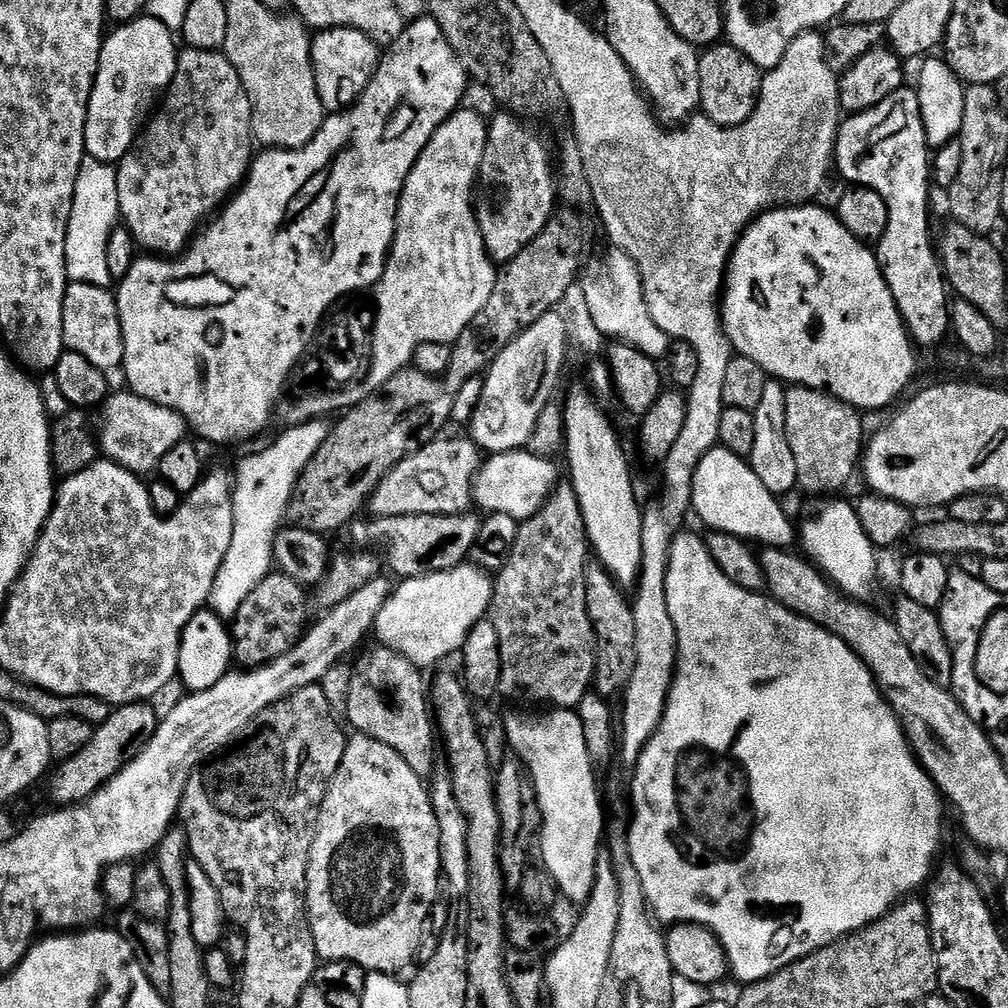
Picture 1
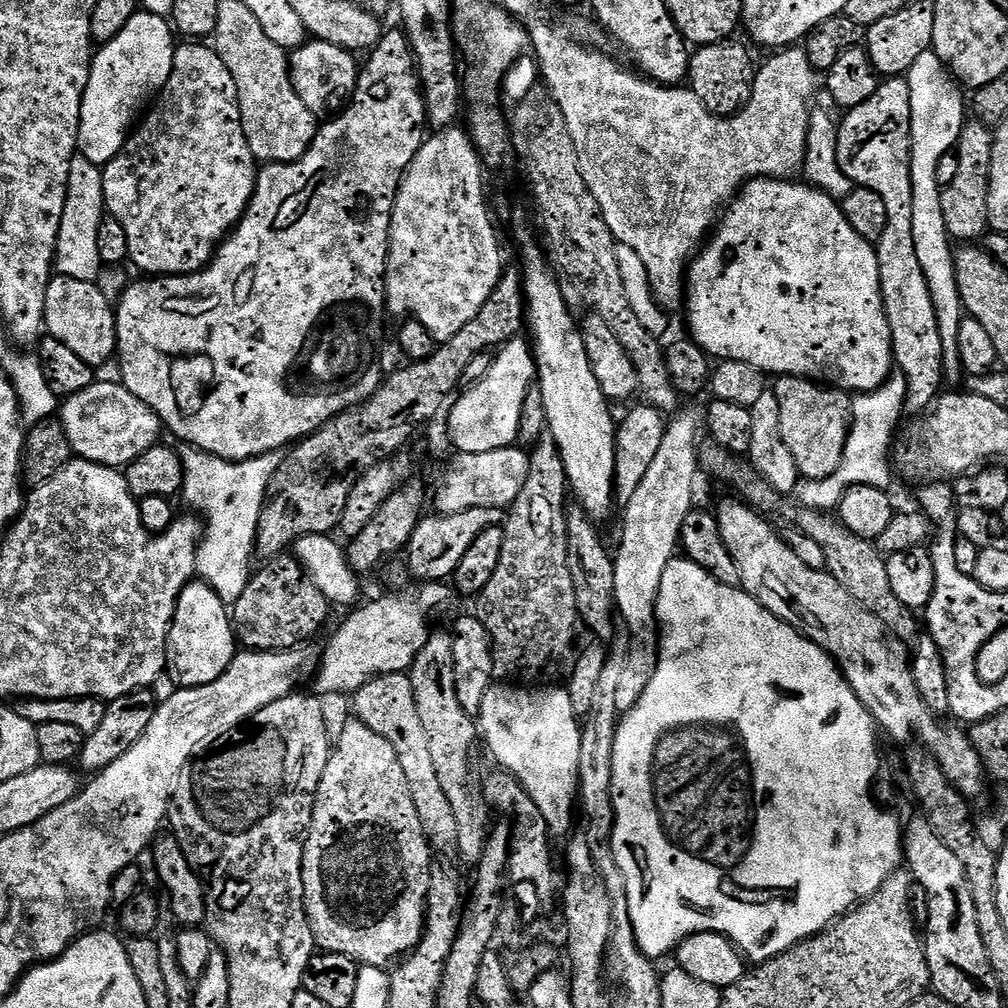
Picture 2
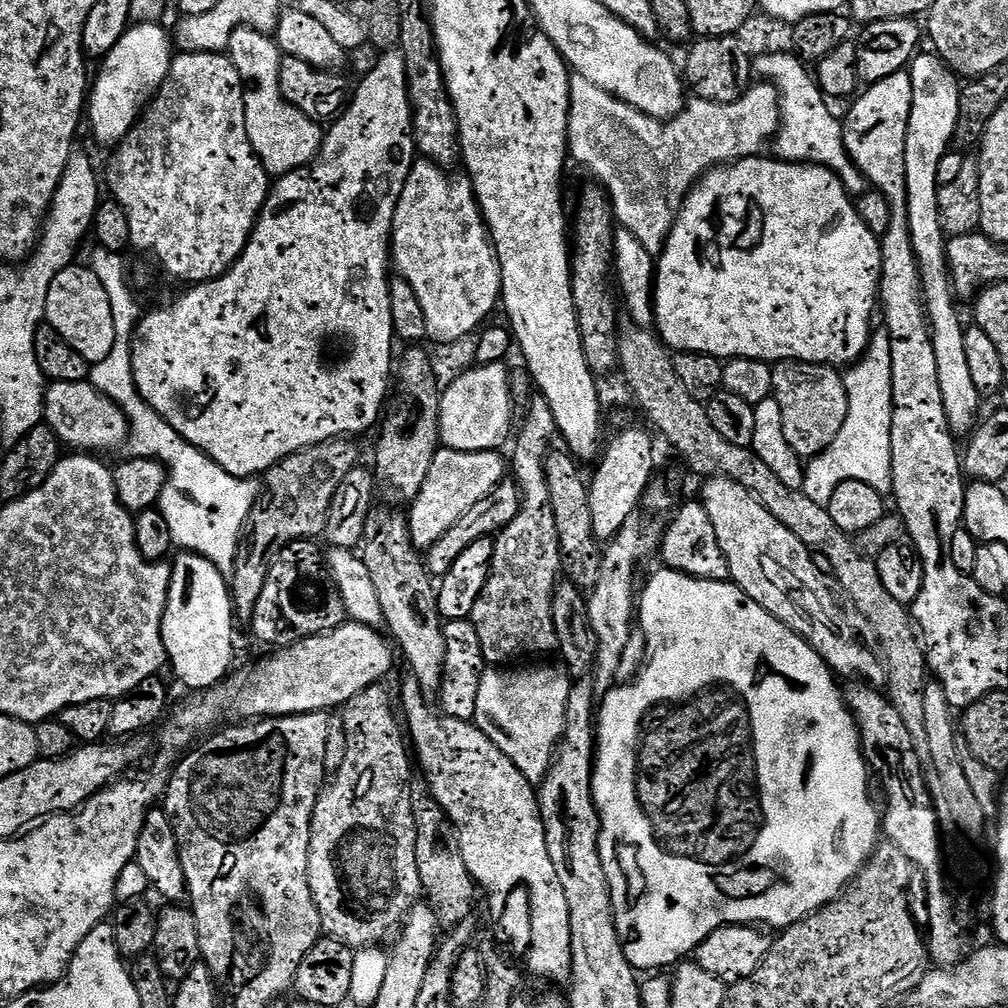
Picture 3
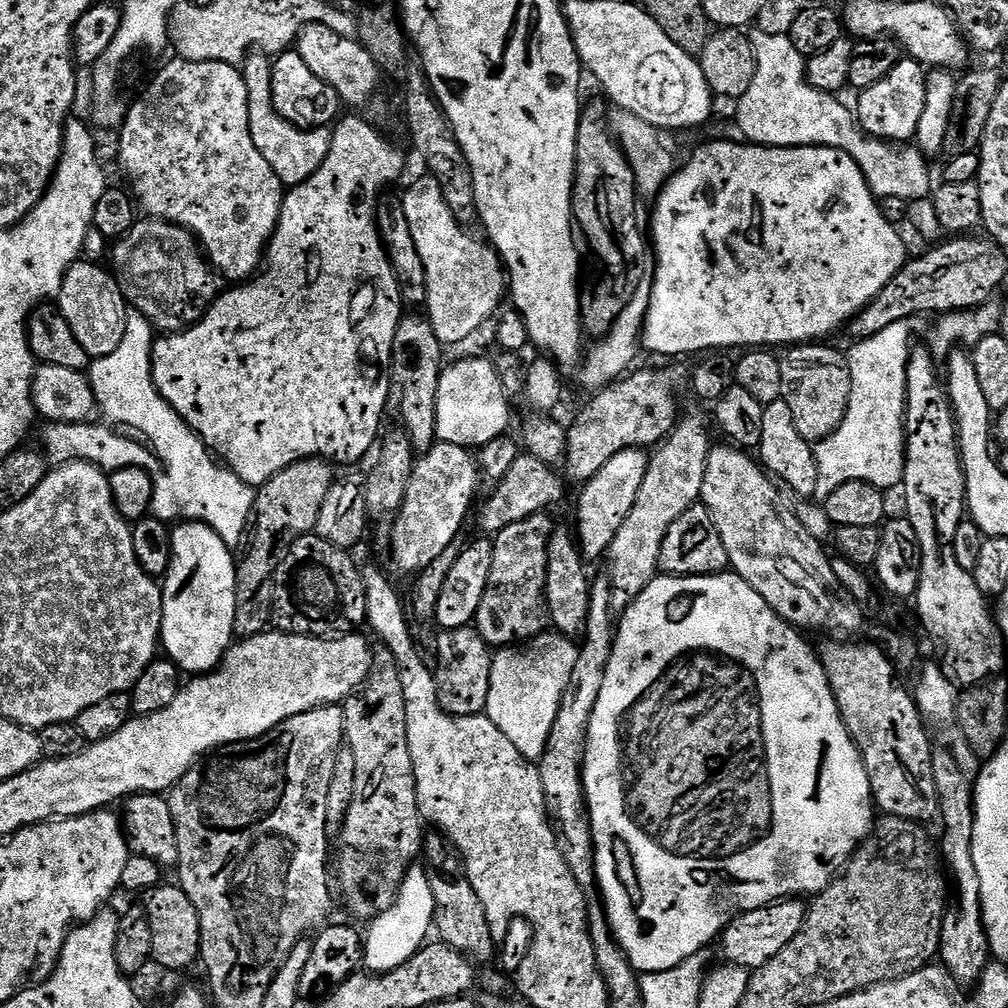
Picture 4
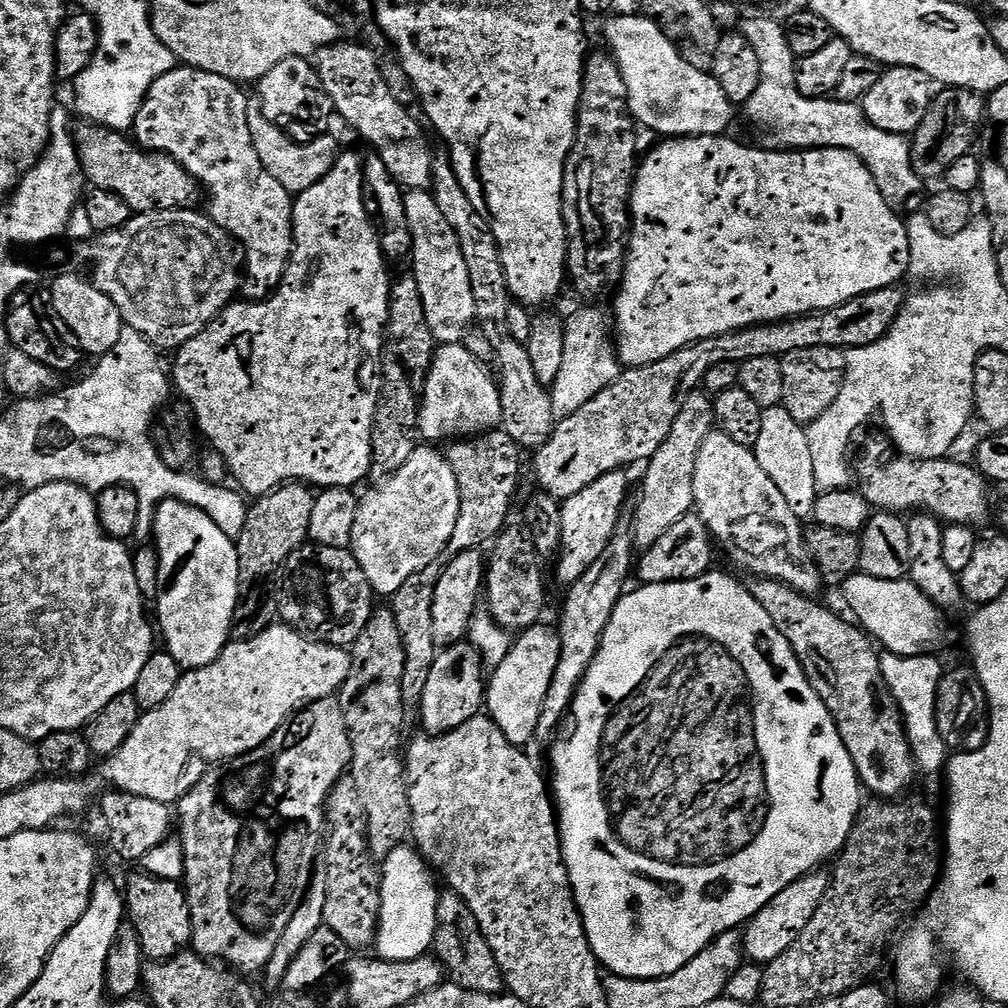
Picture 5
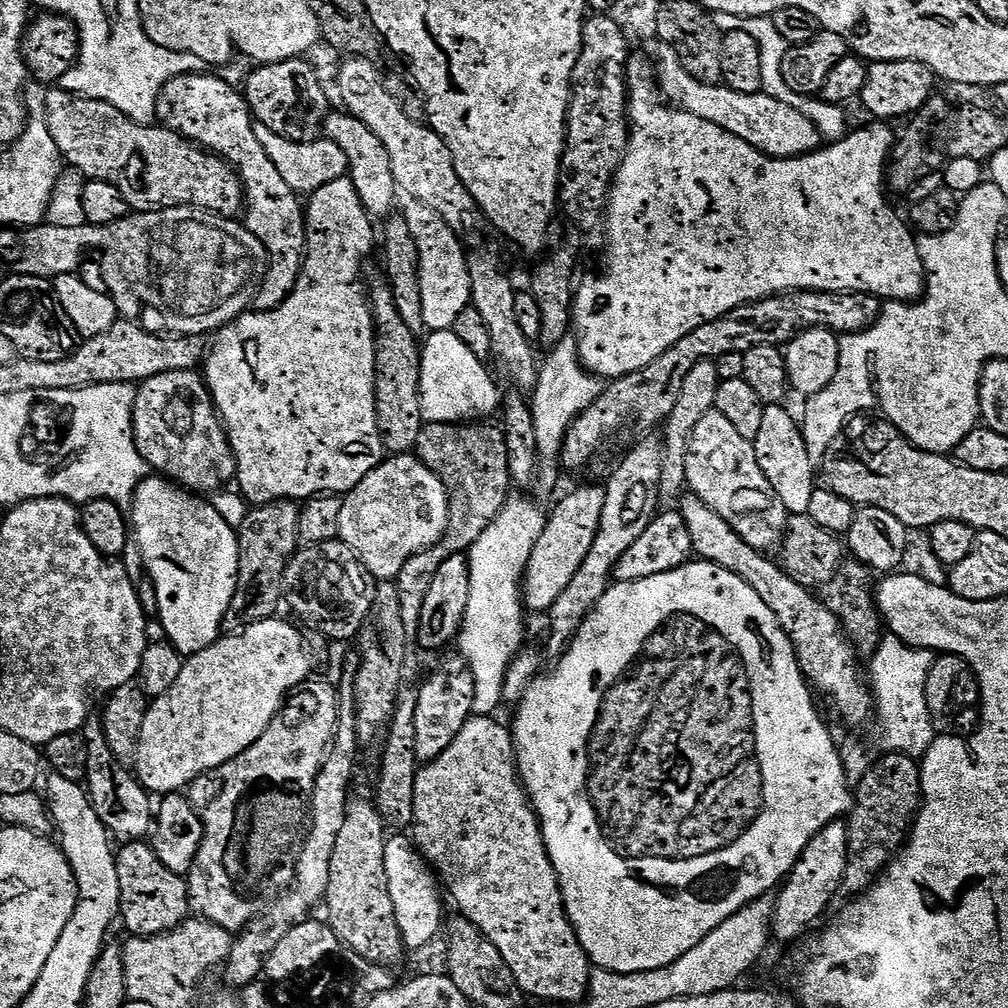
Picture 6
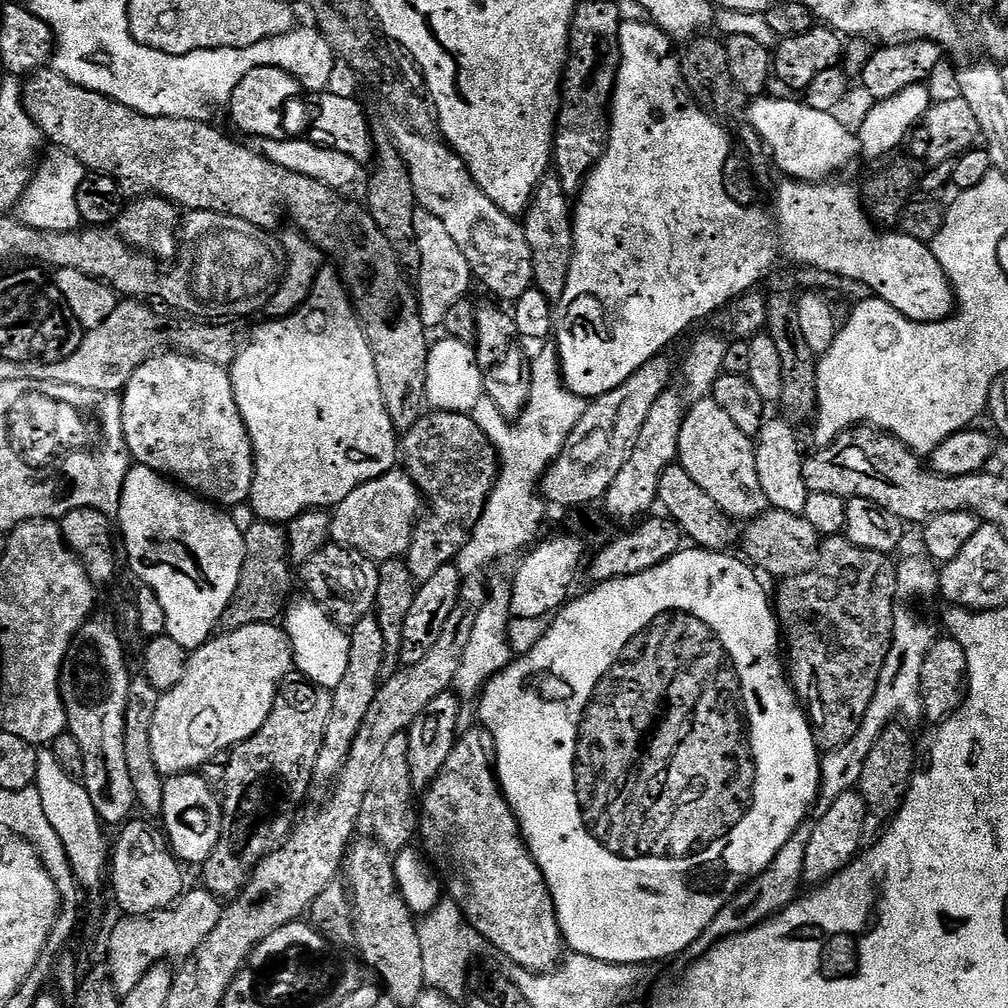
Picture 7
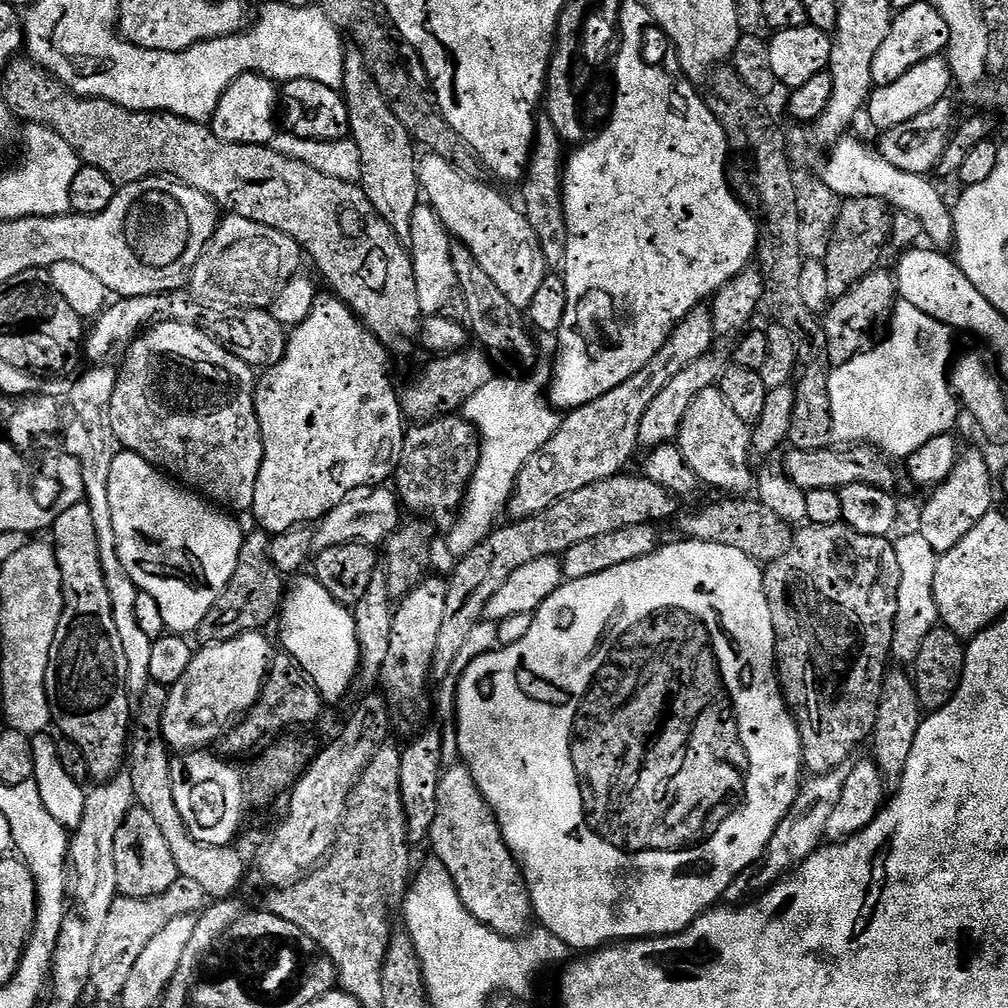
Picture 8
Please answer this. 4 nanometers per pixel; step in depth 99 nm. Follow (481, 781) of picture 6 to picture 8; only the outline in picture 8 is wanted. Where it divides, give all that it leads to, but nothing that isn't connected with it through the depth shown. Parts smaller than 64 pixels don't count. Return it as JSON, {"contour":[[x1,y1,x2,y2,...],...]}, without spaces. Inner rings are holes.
{"contour":[[463,762,445,767,440,774,438,814,434,818,431,844,436,851,435,859,446,866,456,883,461,902,482,926,513,938,525,935,533,927,532,899,520,864,506,846,500,823]]}

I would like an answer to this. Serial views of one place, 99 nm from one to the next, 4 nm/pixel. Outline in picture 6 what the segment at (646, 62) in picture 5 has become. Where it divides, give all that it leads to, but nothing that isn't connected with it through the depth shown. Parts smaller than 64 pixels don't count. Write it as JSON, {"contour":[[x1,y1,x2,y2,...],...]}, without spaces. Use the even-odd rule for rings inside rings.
{"contour":[[669,48,662,50,658,56,660,62,656,65,656,80,661,95,673,107,722,126,728,133,742,138,759,152,776,159,808,155,809,152,821,147,824,138,817,126,792,105,763,92,754,95,742,94,722,84,700,83,685,70,675,51]]}

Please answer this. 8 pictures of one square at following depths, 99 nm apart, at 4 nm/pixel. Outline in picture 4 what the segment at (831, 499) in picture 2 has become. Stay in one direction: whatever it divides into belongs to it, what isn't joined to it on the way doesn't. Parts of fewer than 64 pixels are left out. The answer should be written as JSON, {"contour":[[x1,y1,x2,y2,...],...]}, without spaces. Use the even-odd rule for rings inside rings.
{"contour":[[909,320,896,322,892,326,888,326,882,330,881,334,876,334,870,339,859,340,853,343,852,348,847,349,845,360,848,364,848,373,850,374,850,398,847,400,846,414,843,416,842,422,836,427,831,435,824,440,820,440,813,452,815,454,815,464,818,470,818,478,815,480,814,498,817,503,822,504,826,498,838,489,841,485,845,485,850,481,866,481,881,490,889,490,888,488,901,485,904,478,905,470,905,442,907,437,904,434,904,412,905,412,905,382,906,382,906,366,908,365,908,354,911,351,910,334,912,332,913,323]]}

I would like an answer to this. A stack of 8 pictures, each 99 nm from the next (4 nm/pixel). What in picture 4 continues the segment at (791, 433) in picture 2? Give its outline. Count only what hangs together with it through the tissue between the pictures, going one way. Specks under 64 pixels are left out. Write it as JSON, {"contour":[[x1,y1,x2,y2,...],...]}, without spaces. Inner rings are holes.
{"contour":[[796,346,789,351,792,353,788,357,780,360,782,399,790,406,790,414,794,414,798,434,813,446,839,426,850,398,850,374,845,353,820,347,824,346]]}

